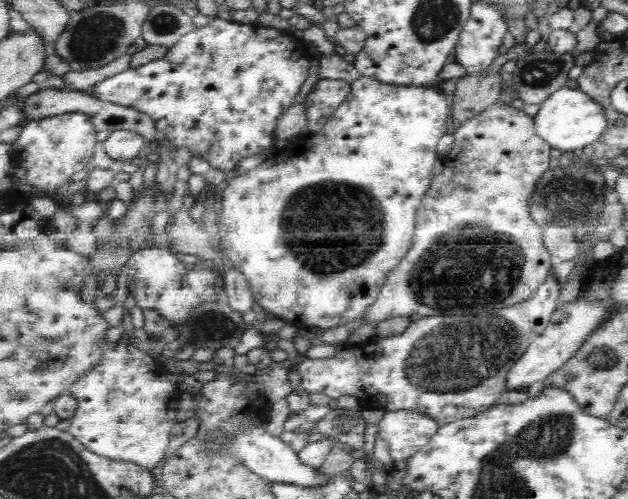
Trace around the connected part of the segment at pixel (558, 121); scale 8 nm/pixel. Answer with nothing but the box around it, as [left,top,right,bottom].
[532,88,605,150]

